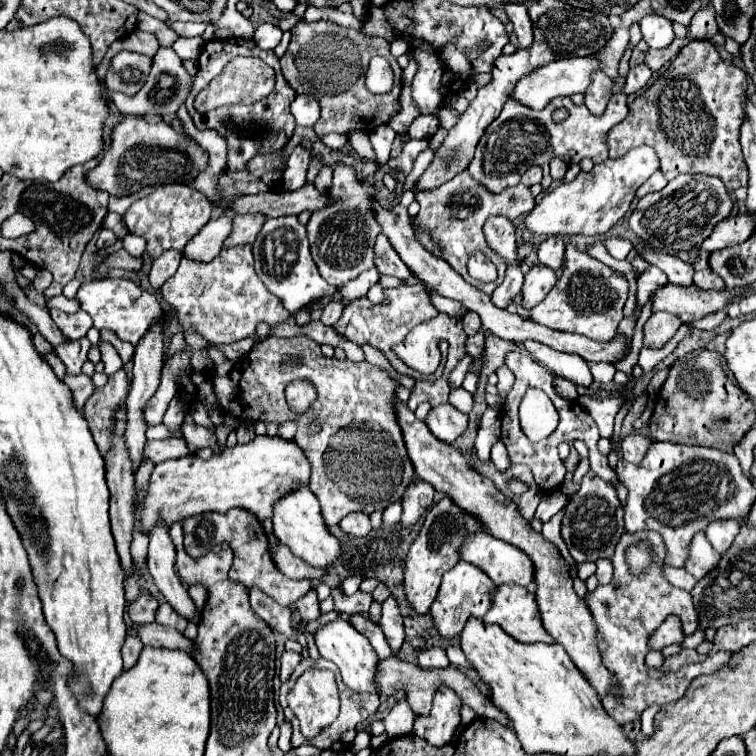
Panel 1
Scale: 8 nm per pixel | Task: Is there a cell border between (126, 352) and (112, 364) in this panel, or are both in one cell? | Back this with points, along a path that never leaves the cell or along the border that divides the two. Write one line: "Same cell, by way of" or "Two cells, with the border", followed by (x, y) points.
Two cells, with the border (101, 338), (111, 343), (117, 349), (117, 353), (121, 356), (124, 364)

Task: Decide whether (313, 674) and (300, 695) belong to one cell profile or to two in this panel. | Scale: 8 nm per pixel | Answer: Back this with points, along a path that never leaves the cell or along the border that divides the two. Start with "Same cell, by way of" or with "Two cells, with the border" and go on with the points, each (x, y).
Same cell, by way of (301, 682)

